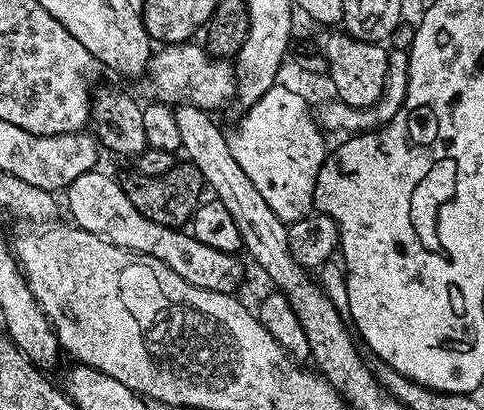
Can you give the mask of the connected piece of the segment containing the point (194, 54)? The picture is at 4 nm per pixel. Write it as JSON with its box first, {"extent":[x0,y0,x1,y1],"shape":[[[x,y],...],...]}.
{"extent":[144,41,235,112],"shape":[[[193,41],[176,42],[155,49],[150,55],[150,64],[144,79],[155,94],[155,99],[180,98],[181,103],[189,104],[207,112],[218,112],[226,101],[235,97],[234,67],[229,61],[211,58],[205,45],[194,46]]]}

